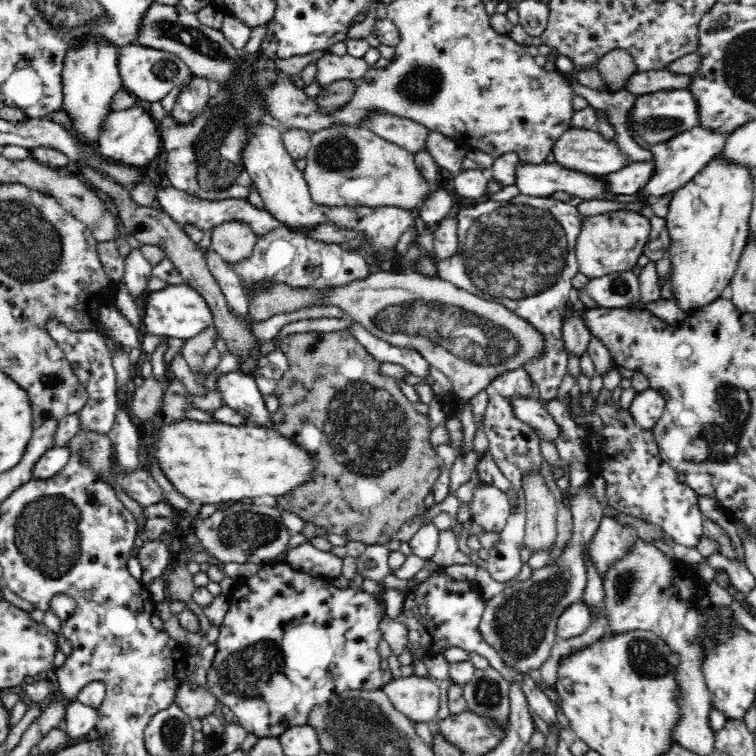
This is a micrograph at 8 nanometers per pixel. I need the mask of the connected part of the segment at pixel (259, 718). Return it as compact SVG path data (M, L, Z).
M286 561L274 564L266 564L259 568L256 574L239 580L234 584L234 589L228 596L229 609L222 626L219 626L217 638L217 651L213 663L207 668L207 685L210 692L217 698L221 705L226 705L234 712L235 718L246 731L255 733L260 738L268 736L280 737L286 730L294 726L307 726L311 718L311 712L315 707L322 707L330 700L340 696L347 690L372 690L380 689L382 674L380 670L380 655L376 651L378 642L382 639L380 624L384 618L386 603L384 597L375 593L368 593L362 587L349 584L346 588L336 587L334 584L326 584L317 575L306 574L305 571L295 571Z

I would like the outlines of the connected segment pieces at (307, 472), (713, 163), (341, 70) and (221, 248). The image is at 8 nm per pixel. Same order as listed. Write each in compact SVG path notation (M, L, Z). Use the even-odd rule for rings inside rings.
M182 420L170 426L164 426L158 432L158 442L153 444L155 455L162 470L171 480L172 484L182 492L184 496L199 505L220 505L242 498L260 498L260 496L284 496L294 492L296 488L304 486L312 480L316 462L310 452L300 448L298 443L288 439L271 426L232 426L222 422L200 423L198 421Z
M724 149L713 156L682 188L672 193L665 217L671 239L666 255L672 263L672 285L675 299L689 310L698 310L712 300L727 297L729 282L734 278L743 249L748 244L749 216L753 207L754 180L750 167L734 163L726 157Z
M329 52L314 63L317 64L317 73L312 78L320 86L340 79L358 82L371 69L370 64L363 58L349 54L338 57Z
M228 219L210 230L210 238L211 250L218 254L224 263L231 265L250 256L257 235L248 221Z

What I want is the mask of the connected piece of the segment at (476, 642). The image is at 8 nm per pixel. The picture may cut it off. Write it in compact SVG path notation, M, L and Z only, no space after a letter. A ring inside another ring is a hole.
M436 575L432 577L425 585L410 588L404 596L403 606L398 620L408 627L408 649L417 652L414 660L422 657L439 654L440 650L448 646L458 646L466 651L477 652L480 656L487 658L490 665L496 667L506 680L512 679L522 683L522 689L529 702L530 709L534 710L538 717L542 719L549 728L554 729L557 726L557 710L548 701L548 698L542 689L528 676L521 676L507 668L502 662L500 655L488 646L480 636L478 625L482 618L485 607L485 601L480 596L476 585L467 580L456 580L447 575Z

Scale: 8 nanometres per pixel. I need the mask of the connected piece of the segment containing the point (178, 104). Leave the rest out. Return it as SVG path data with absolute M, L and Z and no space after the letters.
M192 74L178 91L170 115L176 117L180 123L187 123L198 113L200 116L204 105L210 99L210 84L212 82L208 78Z

